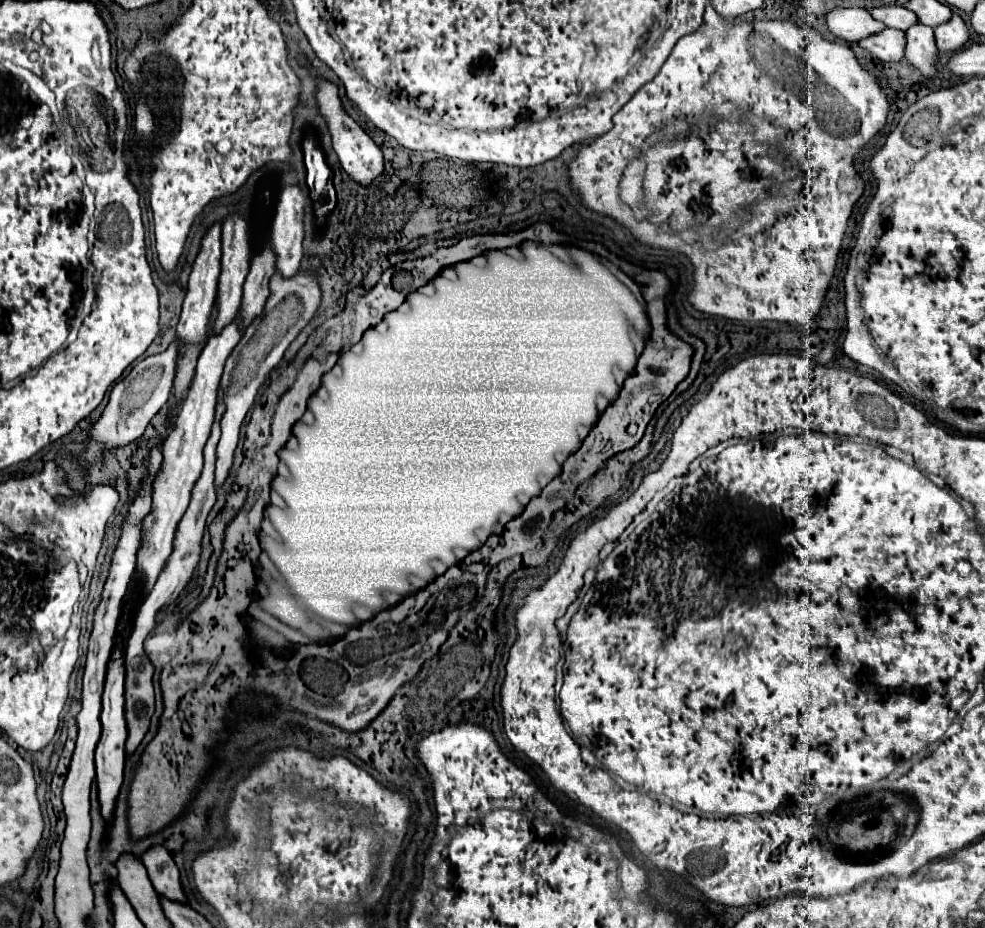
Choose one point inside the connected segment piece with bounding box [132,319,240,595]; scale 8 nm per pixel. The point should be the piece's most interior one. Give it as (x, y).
(183, 449)

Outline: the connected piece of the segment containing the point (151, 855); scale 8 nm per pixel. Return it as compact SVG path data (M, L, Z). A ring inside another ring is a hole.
M160 845L152 847L148 853L144 853L142 863L160 897L166 897L170 901L184 903L184 905L188 903L182 883L180 883L180 871L164 847Z

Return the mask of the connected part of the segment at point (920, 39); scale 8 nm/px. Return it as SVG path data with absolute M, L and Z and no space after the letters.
M918 23L906 31L906 59L920 71L922 77L938 75L938 49L934 43L934 29Z

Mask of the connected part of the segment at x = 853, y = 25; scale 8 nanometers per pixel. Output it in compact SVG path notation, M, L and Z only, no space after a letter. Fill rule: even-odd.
M838 7L826 15L828 29L848 43L858 43L870 35L884 31L884 25L878 23L866 9L860 7Z

